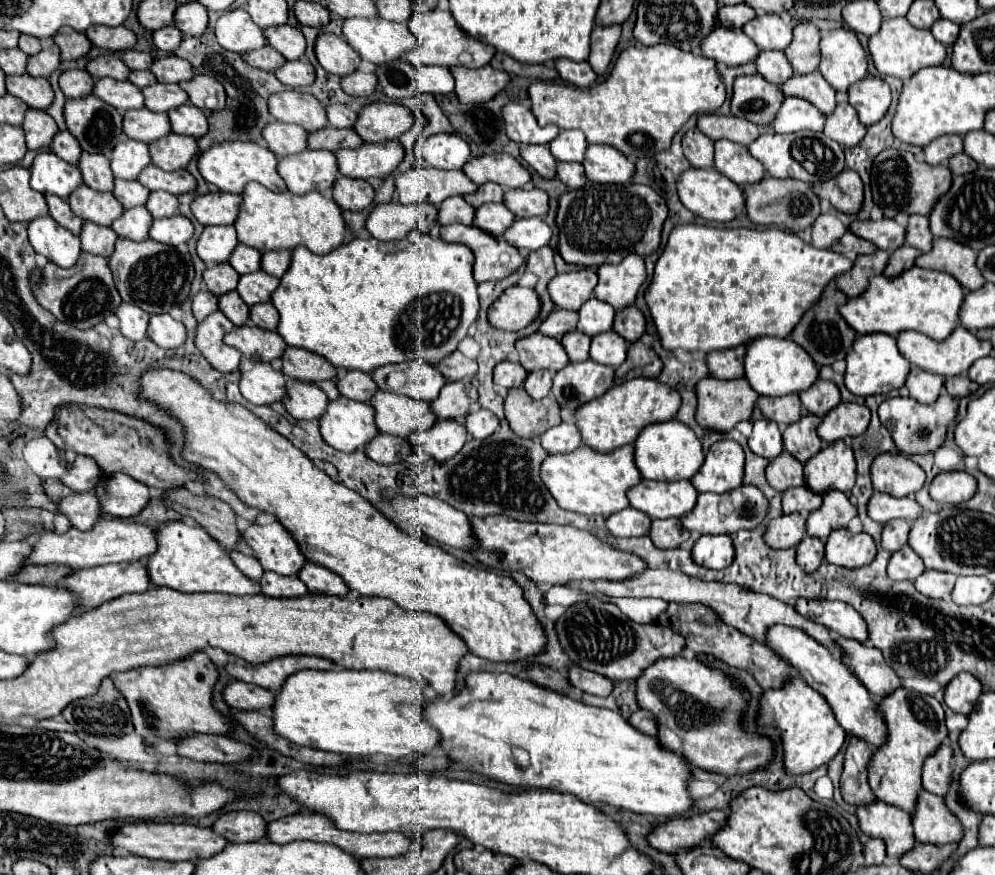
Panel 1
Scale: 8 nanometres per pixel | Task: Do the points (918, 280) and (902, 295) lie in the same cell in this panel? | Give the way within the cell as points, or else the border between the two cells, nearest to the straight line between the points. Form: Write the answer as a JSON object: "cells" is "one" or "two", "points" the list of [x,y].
{"cells":"one","points":[[911,290]]}

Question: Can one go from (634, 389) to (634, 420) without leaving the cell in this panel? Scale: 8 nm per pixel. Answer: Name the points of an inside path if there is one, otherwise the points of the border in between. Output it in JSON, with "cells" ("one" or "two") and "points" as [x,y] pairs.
{"cells":"one","points":[[630,405]]}

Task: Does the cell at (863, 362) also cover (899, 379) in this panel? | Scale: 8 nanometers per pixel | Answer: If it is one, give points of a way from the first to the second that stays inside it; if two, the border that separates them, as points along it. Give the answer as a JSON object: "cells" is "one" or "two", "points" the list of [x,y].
{"cells":"one","points":[[876,366]]}

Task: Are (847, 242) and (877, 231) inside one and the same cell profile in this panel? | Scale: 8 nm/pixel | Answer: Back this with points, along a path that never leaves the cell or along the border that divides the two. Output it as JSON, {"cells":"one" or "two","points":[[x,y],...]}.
{"cells":"two","points":[[848,229],[853,234],[872,242],[878,249]]}

